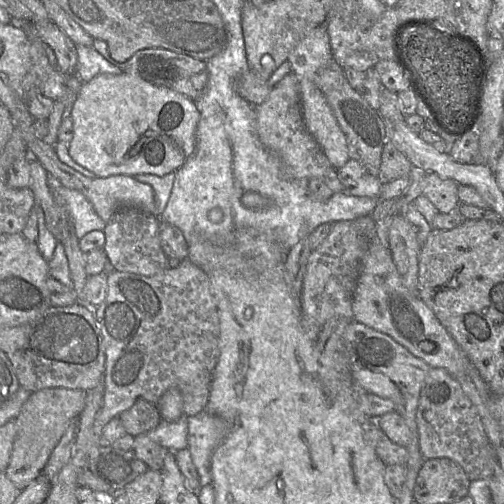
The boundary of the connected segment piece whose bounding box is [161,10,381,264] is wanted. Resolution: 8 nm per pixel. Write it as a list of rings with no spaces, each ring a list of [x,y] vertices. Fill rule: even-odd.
[[[230,10],[218,12],[229,31],[229,41],[221,53],[206,61],[208,81],[194,100],[199,111],[195,147],[175,172],[161,220],[179,228],[187,244],[190,236],[200,236],[215,243],[228,239],[239,230],[248,229],[276,246],[283,254],[285,264],[285,255],[290,248],[317,226],[370,215],[381,198],[357,197],[343,192],[333,194],[327,201],[318,201],[309,195],[307,181],[283,176],[278,159],[270,166],[266,159],[267,152],[257,135],[257,105],[238,95],[234,86],[235,79],[242,72],[249,71],[241,22],[236,22],[233,34],[233,13]],[[245,191],[256,191],[271,199],[273,205],[261,210],[248,209],[241,202]],[[214,207],[223,211],[222,219],[215,222],[208,218],[209,211]]]

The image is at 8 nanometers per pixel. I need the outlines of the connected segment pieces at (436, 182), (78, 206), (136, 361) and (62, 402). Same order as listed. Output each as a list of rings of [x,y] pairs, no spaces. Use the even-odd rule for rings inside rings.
[[[428,172],[425,176],[424,196],[440,213],[456,212],[459,205],[459,185],[451,179]]]
[[[47,174],[47,185],[54,201],[66,209],[78,239],[92,230],[104,230],[106,223],[80,191],[65,187],[52,174]]]
[[[190,260],[180,261],[174,269],[165,269],[161,273],[147,277],[116,269],[107,275],[107,295],[104,301],[95,308],[95,320],[101,331],[105,351],[106,368],[104,373],[104,391],[102,407],[98,411],[94,421],[94,432],[101,436],[103,427],[114,417],[130,409],[138,400],[145,400],[156,404],[160,396],[171,387],[178,387],[183,395],[183,417],[192,417],[205,409],[208,401],[210,383],[214,367],[219,355],[219,315],[215,298],[211,291],[211,285],[207,274]]]
[[[46,388],[31,393],[15,418],[17,427],[6,476],[24,490],[43,471],[71,421],[78,418],[85,406],[86,392],[70,388]]]

